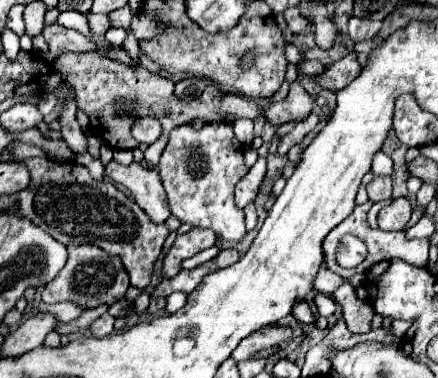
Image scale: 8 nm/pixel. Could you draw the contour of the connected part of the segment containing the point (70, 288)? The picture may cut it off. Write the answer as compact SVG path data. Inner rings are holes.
M84 244L84 246L68 246L68 262L66 266L58 272L56 280L48 284L42 290L42 300L44 302L66 302L72 300L84 308L94 308L100 304L114 304L120 300L130 286L128 274L124 272L122 260L118 256L108 256L102 248L94 244Z

